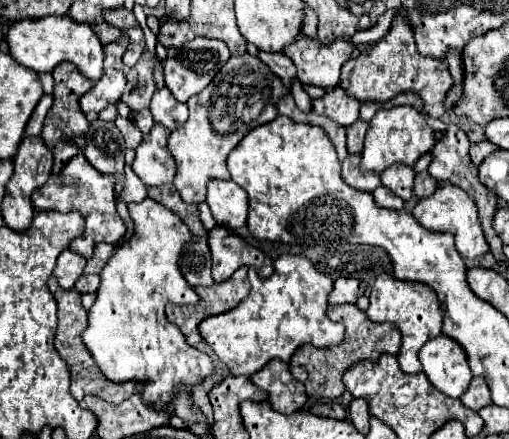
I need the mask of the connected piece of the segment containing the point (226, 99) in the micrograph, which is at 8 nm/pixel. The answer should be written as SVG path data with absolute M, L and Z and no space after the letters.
M242 53L242 55L232 55L226 67L222 67L222 71L214 77L214 81L210 81L210 85L202 93L190 97L190 101L186 103L190 109L188 121L180 125L176 131L172 131L167 141L168 150L174 155L178 167L174 187L178 189L178 193L186 203L202 203L206 199L206 185L210 179L230 179L230 173L226 169L226 157L230 155L230 151L252 129L274 121L280 115L278 109L274 109L274 105L278 105L278 101L288 93L290 91L286 85L282 85L282 79L276 77L258 57L250 53Z

